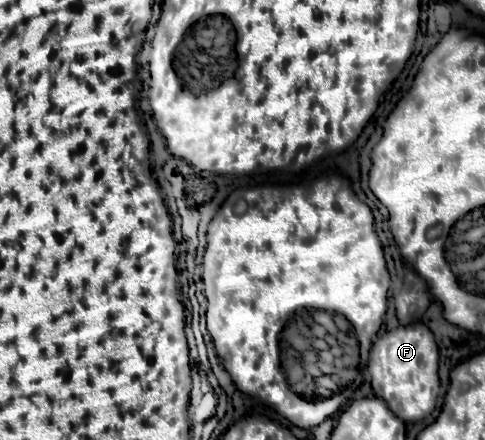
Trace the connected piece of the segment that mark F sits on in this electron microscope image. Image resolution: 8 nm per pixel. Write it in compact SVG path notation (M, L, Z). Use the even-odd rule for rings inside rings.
M412 323L386 331L376 339L370 351L368 371L376 397L384 399L390 411L402 421L420 421L436 407L440 379L438 379L438 347L432 331L424 323Z

